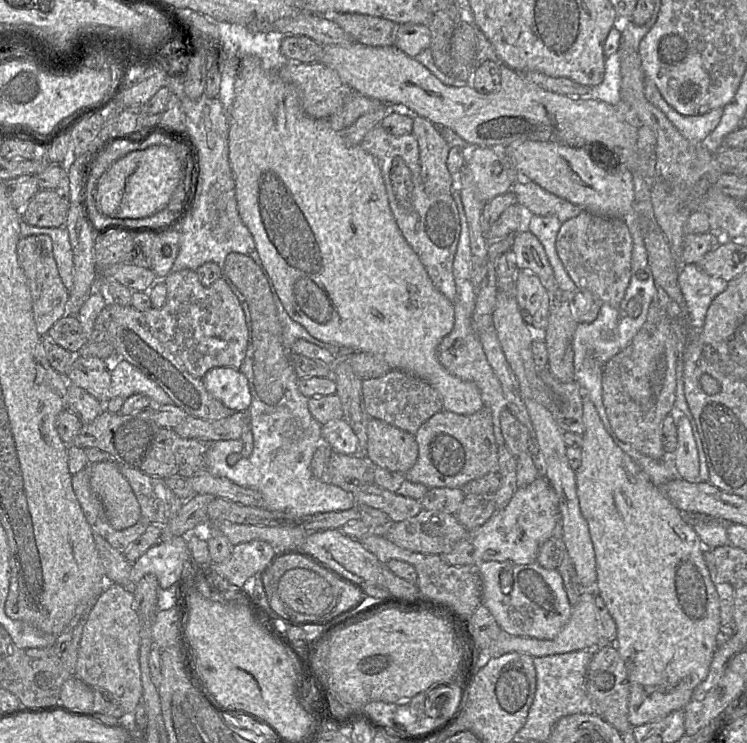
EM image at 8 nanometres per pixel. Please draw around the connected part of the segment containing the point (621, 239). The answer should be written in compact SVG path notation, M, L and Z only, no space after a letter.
M583 210L577 217L562 224L556 239L558 255L578 291L588 291L598 296L603 302L618 307L629 286L632 271L632 236L626 219L600 216Z

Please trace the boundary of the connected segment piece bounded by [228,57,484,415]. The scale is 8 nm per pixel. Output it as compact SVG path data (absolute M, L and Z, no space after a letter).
M245 57L238 66L234 101L230 112L228 146L239 215L254 238L263 267L289 316L322 342L377 355L391 370L401 370L428 382L440 394L443 409L446 411L471 415L481 410L484 404L477 385L449 373L437 358L437 346L454 328L454 303L435 287L419 256L402 235L391 211L381 169L375 157L365 151L360 144L348 146L342 132L334 130L327 118L315 119L308 116L303 110L296 88L283 82L278 72L264 70L257 57Z

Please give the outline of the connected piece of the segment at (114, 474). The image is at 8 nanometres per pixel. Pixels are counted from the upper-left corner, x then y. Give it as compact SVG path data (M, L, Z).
M114 461L89 464L90 486L101 501L109 524L123 530L136 524L141 516L140 504L128 480Z

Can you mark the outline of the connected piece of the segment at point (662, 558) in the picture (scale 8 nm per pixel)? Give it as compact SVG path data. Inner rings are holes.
M583 391L583 423L585 432L582 435L583 444L581 465L576 470L576 486L580 510L586 519L593 544L596 561L596 588L597 594L603 599L605 606L616 624L616 640L614 646L622 658L628 675L629 700L628 720L633 727L663 719L676 710L683 710L689 703L694 689L707 677L713 655L721 642L722 626L720 619L719 597L713 584L703 552L705 550L698 535L683 519L680 512L669 499L656 487L648 475L635 461L618 447L606 431L595 405Z

